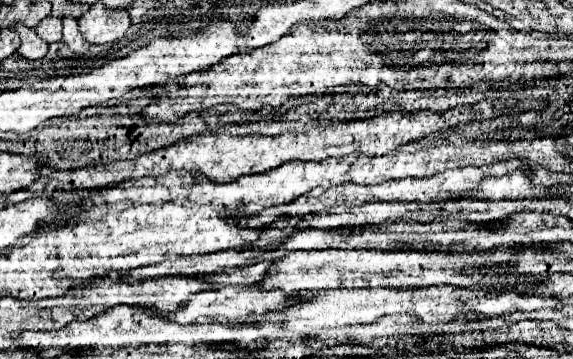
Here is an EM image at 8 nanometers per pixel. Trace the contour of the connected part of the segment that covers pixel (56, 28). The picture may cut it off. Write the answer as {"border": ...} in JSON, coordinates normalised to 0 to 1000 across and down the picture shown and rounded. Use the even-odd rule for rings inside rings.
{"border":[[[84,45],[84,50],[77,50],[77,61],[70,61],[70,67],[63,72],[63,95],[66,95],[73,111],[80,111],[84,123],[105,117],[105,111],[108,111],[108,72],[105,72],[101,61],[94,61],[91,45]]]}

